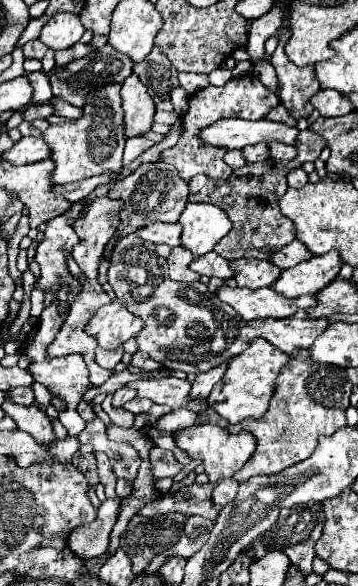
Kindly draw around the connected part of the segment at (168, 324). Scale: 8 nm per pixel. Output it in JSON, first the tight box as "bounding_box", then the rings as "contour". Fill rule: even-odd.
{"bounding_box":[109,234,327,372],"contour":[[[135,234],[123,236],[111,250],[109,260],[109,284],[113,286],[117,300],[125,304],[129,312],[139,316],[145,326],[137,334],[139,352],[161,362],[165,368],[187,372],[207,372],[221,362],[241,354],[255,337],[271,342],[285,354],[295,348],[309,348],[315,338],[327,328],[327,318],[309,318],[303,310],[297,310],[289,318],[256,319],[243,322],[229,304],[217,300],[213,292],[201,282],[173,282],[165,268],[165,258],[155,254],[155,244],[141,240]],[[217,322],[217,334],[215,334]]]}

